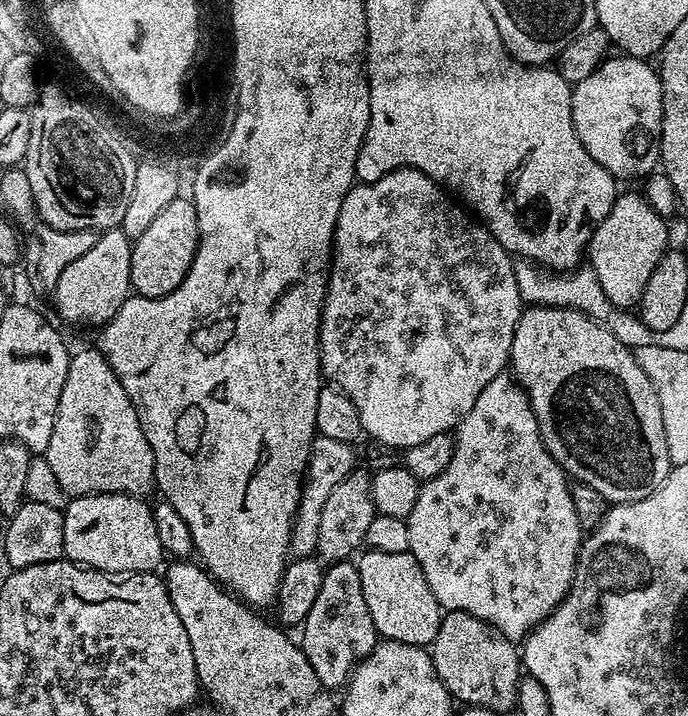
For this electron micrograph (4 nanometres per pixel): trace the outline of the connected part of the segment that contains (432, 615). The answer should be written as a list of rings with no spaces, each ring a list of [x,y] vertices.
[[[364,550],[359,556],[356,569],[362,578],[362,594],[377,633],[394,642],[431,646],[438,634],[442,609],[426,582],[426,574],[422,574],[422,566],[418,566],[411,552],[382,554]]]

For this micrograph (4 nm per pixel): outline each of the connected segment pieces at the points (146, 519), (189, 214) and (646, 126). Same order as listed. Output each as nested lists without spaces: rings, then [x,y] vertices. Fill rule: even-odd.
[[[95,492],[93,496],[69,499],[68,507],[63,509],[64,556],[76,564],[82,564],[85,568],[97,568],[100,572],[156,572],[161,567],[160,559],[165,559],[166,553],[159,541],[152,517],[153,509],[144,503],[141,497],[128,496],[124,492]]]
[[[178,198],[170,202],[166,210],[158,210],[158,218],[150,222],[150,226],[132,246],[130,258],[132,292],[137,296],[158,298],[174,291],[182,282],[182,278],[186,278],[194,262],[199,237],[198,214],[191,199]]]
[[[612,54],[608,59],[603,60],[598,66],[598,70],[594,70],[594,74],[590,74],[590,78],[582,78],[582,82],[578,82],[572,89],[572,121],[574,122],[574,130],[578,134],[578,138],[582,142],[582,146],[586,146],[586,154],[590,154],[590,158],[594,158],[594,162],[598,162],[598,166],[605,168],[611,176],[615,176],[617,181],[632,180],[635,176],[639,178],[647,177],[648,173],[657,167],[660,158],[660,127],[662,126],[662,82],[660,81],[660,73],[655,67],[652,68],[647,59],[639,56],[630,56],[627,54]]]

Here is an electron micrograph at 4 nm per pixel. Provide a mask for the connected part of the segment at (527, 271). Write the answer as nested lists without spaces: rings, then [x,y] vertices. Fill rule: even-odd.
[[[520,262],[516,264],[516,269],[514,270],[514,282],[518,282],[518,294],[525,305],[535,306],[541,304],[542,306],[554,306],[555,308],[573,308],[582,314],[586,314],[591,320],[597,320],[602,327],[610,330],[610,334],[614,334],[614,338],[618,338],[618,342],[623,344],[629,346],[657,344],[662,347],[670,347],[672,344],[672,340],[664,340],[664,335],[660,332],[655,332],[644,324],[634,322],[634,316],[631,311],[616,308],[612,305],[610,298],[606,298],[606,290],[602,290],[602,286],[598,282],[598,274],[594,274],[594,270],[590,266],[580,266],[575,270],[558,272],[541,268],[540,265],[531,262]]]

